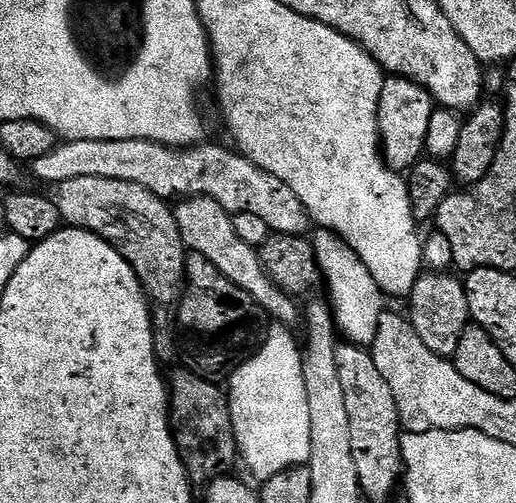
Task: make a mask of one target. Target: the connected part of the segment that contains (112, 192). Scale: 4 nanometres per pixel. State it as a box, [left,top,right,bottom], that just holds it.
[53,179,185,290]

